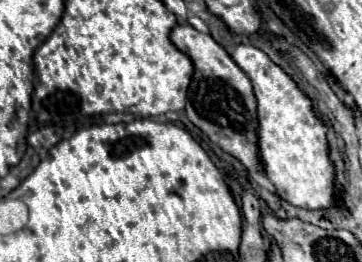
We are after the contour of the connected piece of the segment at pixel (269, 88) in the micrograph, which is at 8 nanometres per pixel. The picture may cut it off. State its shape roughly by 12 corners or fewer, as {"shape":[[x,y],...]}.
{"shape":[[254,45],[230,53],[258,103],[258,157],[294,207],[334,205],[326,125]]}

